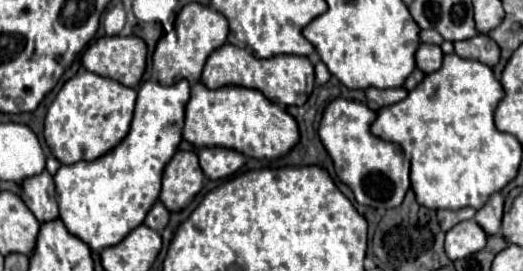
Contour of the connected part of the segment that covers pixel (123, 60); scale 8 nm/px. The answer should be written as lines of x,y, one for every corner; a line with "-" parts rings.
101,37
83,53
87,71
119,81
125,87
139,85
147,65
147,45
139,37

